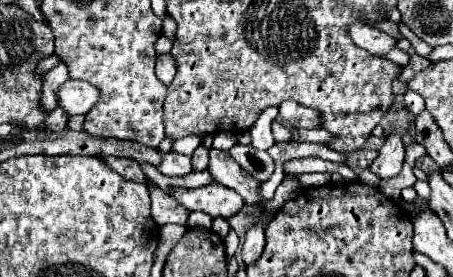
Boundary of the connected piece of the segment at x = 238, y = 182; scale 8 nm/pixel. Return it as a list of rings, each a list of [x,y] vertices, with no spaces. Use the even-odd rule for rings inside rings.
[[[211,148],[211,154],[209,154],[209,172],[211,176],[229,186],[231,190],[239,192],[241,198],[245,200],[245,204],[249,206],[257,206],[261,196],[259,196],[259,188],[261,188],[261,182],[255,180],[249,172],[245,172],[233,158],[229,152],[221,152],[221,150],[215,150]]]

